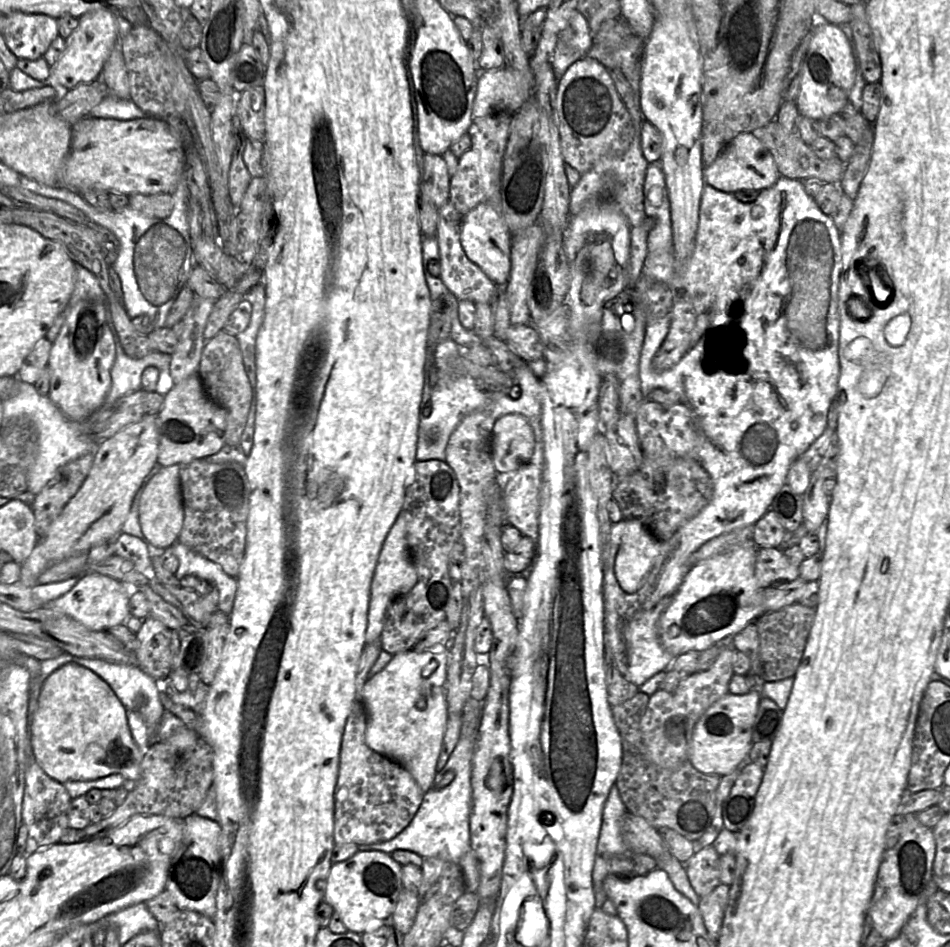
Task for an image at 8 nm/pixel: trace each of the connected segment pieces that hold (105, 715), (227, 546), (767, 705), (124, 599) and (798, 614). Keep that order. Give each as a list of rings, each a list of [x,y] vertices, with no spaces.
[[[76,663],[62,666],[44,681],[37,708],[31,717],[30,737],[37,764],[47,776],[61,784],[90,781],[112,774],[123,775],[128,783],[135,783],[140,778],[145,752],[131,734],[126,707],[105,681]]]
[[[201,458],[179,466],[184,521],[178,542],[237,577],[245,553],[249,515],[249,484],[244,465],[211,463]]]
[[[762,696],[758,704],[753,725],[753,743],[764,740],[773,740],[781,726],[783,715],[784,710],[772,699]]]
[[[83,574],[68,593],[43,607],[60,611],[91,631],[106,632],[114,626],[126,623],[129,617],[130,595],[126,586],[115,579],[101,574]]]
[[[797,602],[766,612],[755,620],[760,640],[759,676],[766,682],[794,677],[800,665],[816,609]]]

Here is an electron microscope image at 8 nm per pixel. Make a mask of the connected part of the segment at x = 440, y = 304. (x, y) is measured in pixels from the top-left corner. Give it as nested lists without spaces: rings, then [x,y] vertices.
[[[448,289],[431,301],[427,333],[429,345],[438,344],[449,338],[452,321],[458,318],[458,301]]]

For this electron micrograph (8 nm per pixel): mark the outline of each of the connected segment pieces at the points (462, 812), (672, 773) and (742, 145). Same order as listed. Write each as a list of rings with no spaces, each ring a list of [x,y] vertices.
[[[477,737],[471,753],[470,764],[455,768],[454,780],[443,789],[431,789],[424,793],[422,803],[409,825],[392,839],[368,845],[358,845],[358,851],[381,851],[391,854],[395,850],[409,850],[423,858],[438,857],[445,861],[458,863],[463,855],[472,850],[470,841],[470,813],[472,807],[471,771]]]
[[[639,691],[631,699],[612,706],[623,750],[615,786],[628,811],[641,816],[656,829],[670,828],[690,841],[696,841],[712,823],[721,777],[699,772],[689,759],[673,769],[659,767],[650,760],[640,728],[649,698],[650,695]]]
[[[742,133],[733,138],[703,172],[706,185],[731,194],[738,191],[762,191],[772,187],[780,177],[771,153],[752,133]]]

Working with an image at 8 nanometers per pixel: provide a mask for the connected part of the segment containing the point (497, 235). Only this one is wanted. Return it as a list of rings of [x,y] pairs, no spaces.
[[[481,202],[462,216],[460,242],[467,257],[496,285],[504,285],[510,271],[511,234],[495,206]]]

